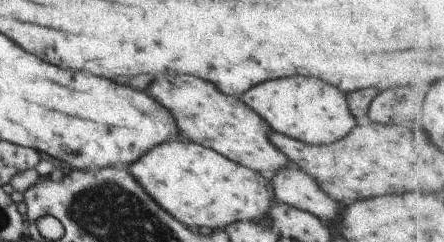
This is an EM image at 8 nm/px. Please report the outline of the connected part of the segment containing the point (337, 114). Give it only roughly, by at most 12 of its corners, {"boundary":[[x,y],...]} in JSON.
{"boundary":[[286,77],[240,101],[270,130],[331,144],[358,122],[338,89]]}

